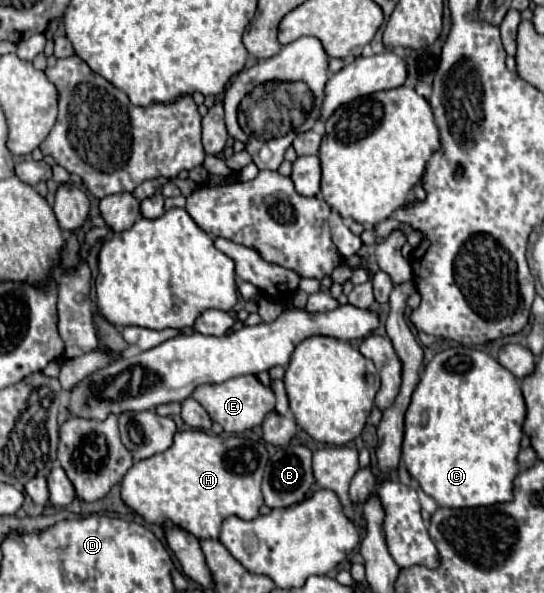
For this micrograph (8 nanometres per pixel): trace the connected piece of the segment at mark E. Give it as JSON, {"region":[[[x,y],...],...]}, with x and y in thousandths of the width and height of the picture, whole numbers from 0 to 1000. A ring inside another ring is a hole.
{"region":[[[456,634],[456,641],[423,641],[423,651],[364,651],[353,671],[368,678],[368,685],[386,698],[386,705],[423,732],[438,732],[467,718],[478,718],[489,698],[496,698],[507,681],[500,654],[478,648],[471,634]]]}

